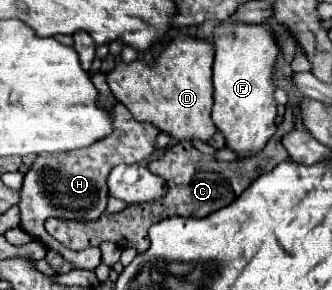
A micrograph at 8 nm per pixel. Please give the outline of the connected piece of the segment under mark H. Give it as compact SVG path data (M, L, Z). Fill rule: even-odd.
M116 103L112 113L112 133L100 139L98 143L92 143L90 147L78 149L78 151L66 151L58 155L38 155L24 175L24 183L20 189L20 199L30 199L30 217L22 221L22 229L30 233L34 239L42 239L42 243L48 249L56 249L62 257L66 257L70 263L74 263L76 269L90 269L94 271L100 265L100 249L88 247L78 251L70 251L58 241L54 241L46 229L44 219L58 217L58 219L74 219L74 221L94 221L106 211L108 201L108 187L106 179L112 167L120 163L140 163L154 153L154 141L158 137L158 129L154 129L148 123L138 123L132 119L130 111L122 107L122 103Z

